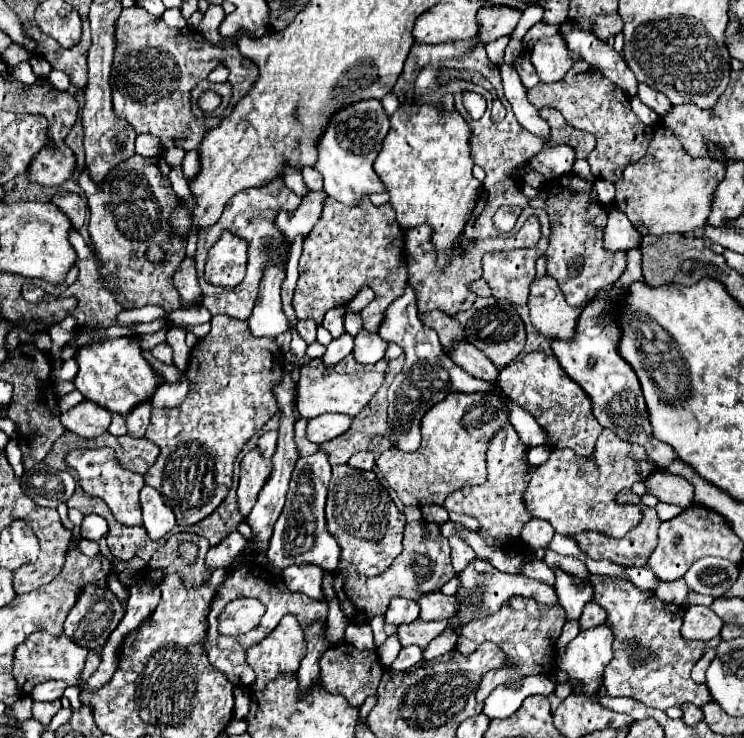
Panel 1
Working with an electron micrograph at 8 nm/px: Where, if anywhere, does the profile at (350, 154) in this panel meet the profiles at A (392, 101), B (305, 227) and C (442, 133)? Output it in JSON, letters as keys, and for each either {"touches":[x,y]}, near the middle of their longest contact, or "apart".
{"A":{"touches":[384,108]},"B":{"touches":[326,194]},"C":{"touches":[379,153]}}

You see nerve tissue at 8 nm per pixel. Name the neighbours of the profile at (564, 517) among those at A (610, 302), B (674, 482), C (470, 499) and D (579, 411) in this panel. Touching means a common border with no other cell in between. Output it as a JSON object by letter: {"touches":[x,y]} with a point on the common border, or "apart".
{"A":{"touches":[636,443]},"B":{"touches":[650,475]},"C":{"touches":[525,493]},"D":{"touches":[575,451]}}

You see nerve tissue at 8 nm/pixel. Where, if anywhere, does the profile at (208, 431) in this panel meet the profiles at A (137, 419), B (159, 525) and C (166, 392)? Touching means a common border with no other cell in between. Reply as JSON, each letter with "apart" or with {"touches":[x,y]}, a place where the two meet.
{"A":{"touches":[149,421]},"B":{"touches":[163,501]},"C":{"touches":[182,402]}}

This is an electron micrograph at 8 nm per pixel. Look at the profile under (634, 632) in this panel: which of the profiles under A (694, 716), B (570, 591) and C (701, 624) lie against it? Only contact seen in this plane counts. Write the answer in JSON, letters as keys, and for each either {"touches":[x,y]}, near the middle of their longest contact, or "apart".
{"A":{"touches":[692,703]},"B":{"touches":[590,589]},"C":{"touches":[682,636]}}

